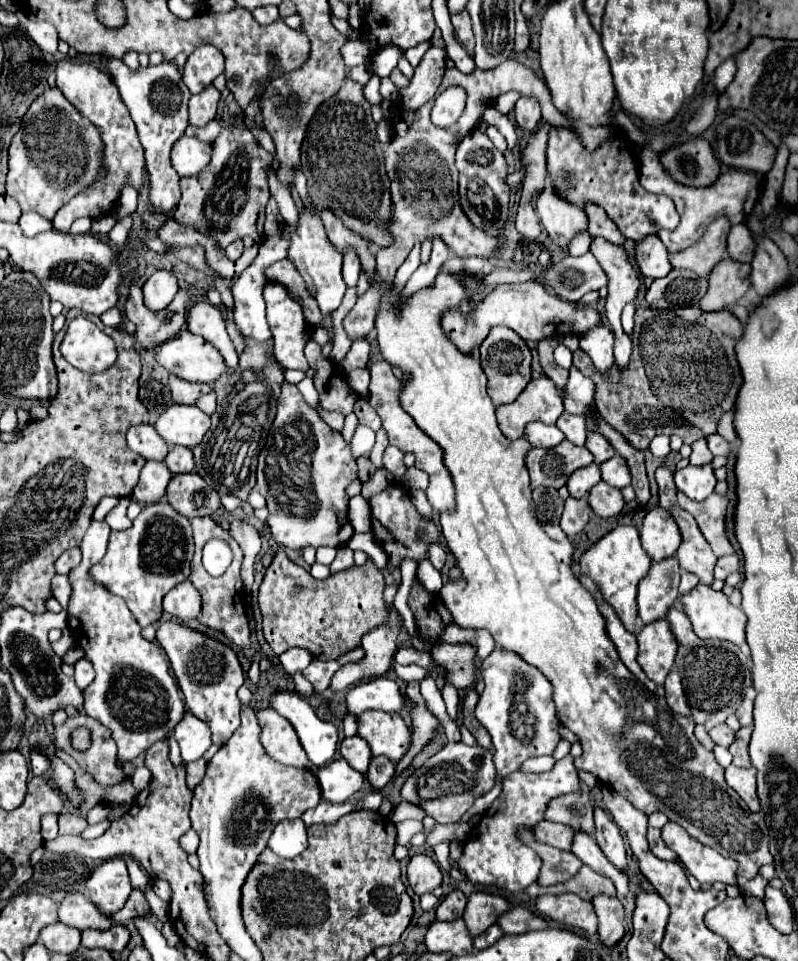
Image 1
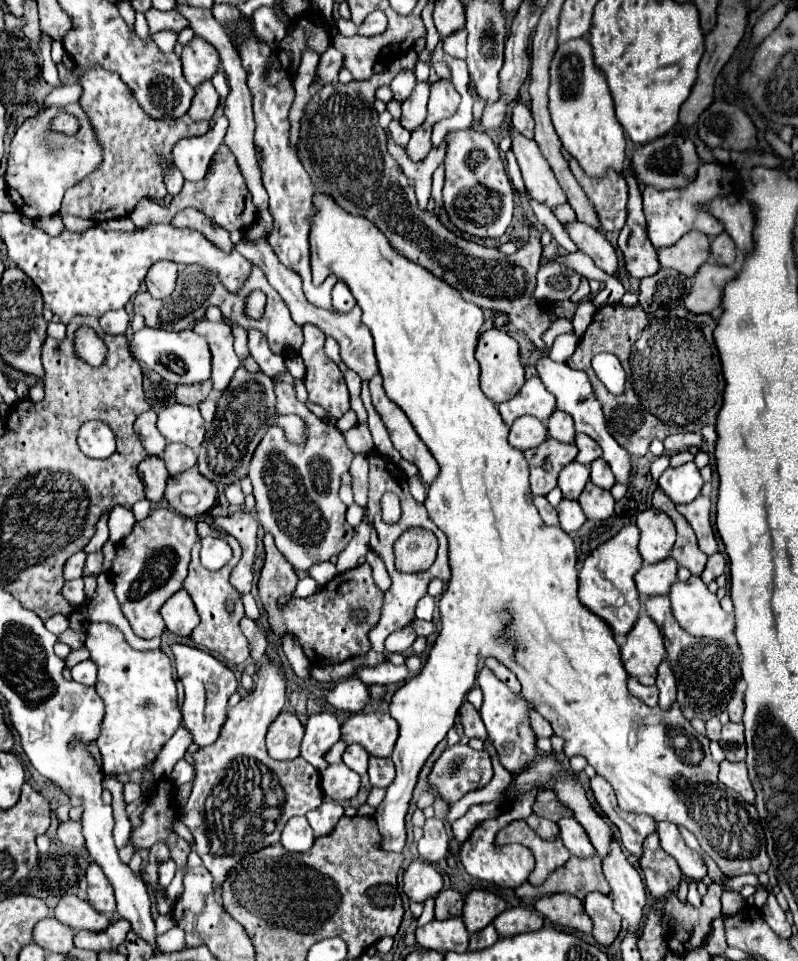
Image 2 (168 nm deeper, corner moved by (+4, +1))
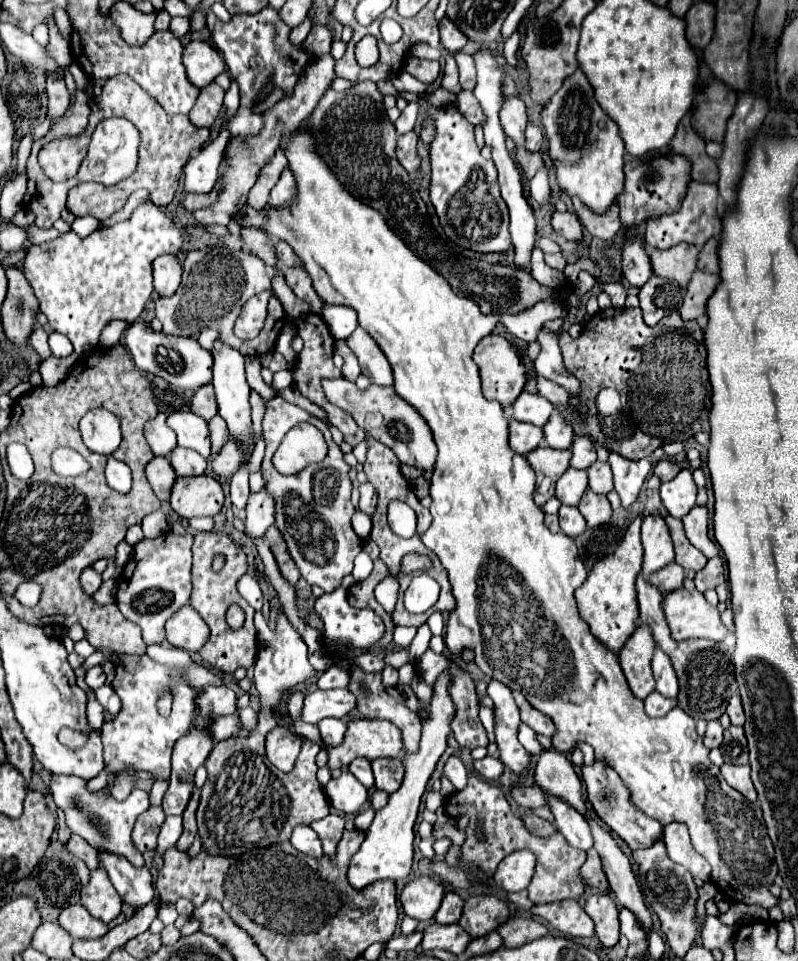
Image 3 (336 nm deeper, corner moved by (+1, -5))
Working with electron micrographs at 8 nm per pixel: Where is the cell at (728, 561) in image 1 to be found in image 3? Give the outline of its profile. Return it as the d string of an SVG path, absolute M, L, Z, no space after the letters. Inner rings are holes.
M719 556L711 558L707 562L707 566L695 574L695 586L699 592L717 588L723 580L725 580L725 568L723 568L723 560Z

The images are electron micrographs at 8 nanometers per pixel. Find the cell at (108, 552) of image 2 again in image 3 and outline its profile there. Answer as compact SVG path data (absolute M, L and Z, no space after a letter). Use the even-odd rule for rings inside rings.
M125 541L118 544L116 548L115 563L118 570L122 570L127 562L131 559L133 547Z

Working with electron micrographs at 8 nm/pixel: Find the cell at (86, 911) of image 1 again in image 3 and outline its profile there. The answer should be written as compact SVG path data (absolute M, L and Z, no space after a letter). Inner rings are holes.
M71 904L67 908L63 908L61 916L59 916L59 924L73 936L73 938L85 938L85 940L93 940L93 938L101 938L103 934L109 932L109 926L97 918L93 918L85 906L81 904Z

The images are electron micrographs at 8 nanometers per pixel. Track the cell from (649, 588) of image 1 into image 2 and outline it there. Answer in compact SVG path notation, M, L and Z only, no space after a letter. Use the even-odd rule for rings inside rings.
M670 556L666 558L666 562L656 562L656 564L642 566L638 570L638 574L634 576L640 598L646 600L650 596L668 594L670 592L670 586L678 580L677 571L678 564Z

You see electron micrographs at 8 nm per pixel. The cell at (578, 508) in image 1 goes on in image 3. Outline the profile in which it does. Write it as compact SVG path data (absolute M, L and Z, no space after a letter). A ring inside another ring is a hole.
M561 506L559 508L559 524L561 524L561 530L571 538L575 538L577 534L581 534L587 528L585 518L573 506Z

